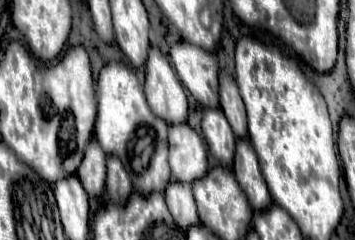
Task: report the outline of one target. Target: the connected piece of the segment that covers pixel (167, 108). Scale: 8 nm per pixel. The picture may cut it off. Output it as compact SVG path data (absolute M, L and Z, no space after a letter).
M151 47L147 63L145 63L145 99L147 99L153 115L165 119L169 125L187 121L187 95L185 95L185 89L183 89L181 81L177 79L173 67L169 65L167 57L157 47Z

